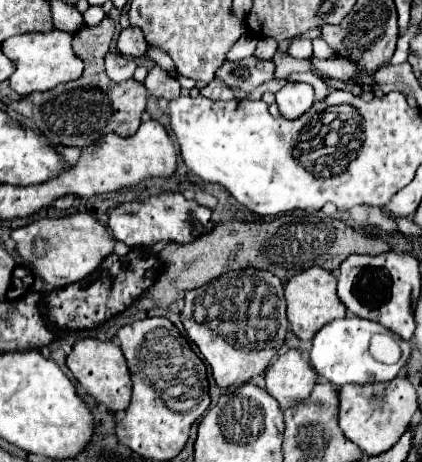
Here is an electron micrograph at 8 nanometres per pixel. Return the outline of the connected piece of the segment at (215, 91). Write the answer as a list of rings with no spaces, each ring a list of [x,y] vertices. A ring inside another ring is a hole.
[[[215,77],[209,85],[205,85],[201,89],[201,97],[207,97],[211,101],[217,101],[217,99],[223,99],[223,101],[229,101],[233,99],[233,93],[229,91],[229,87],[219,87],[219,79]]]

